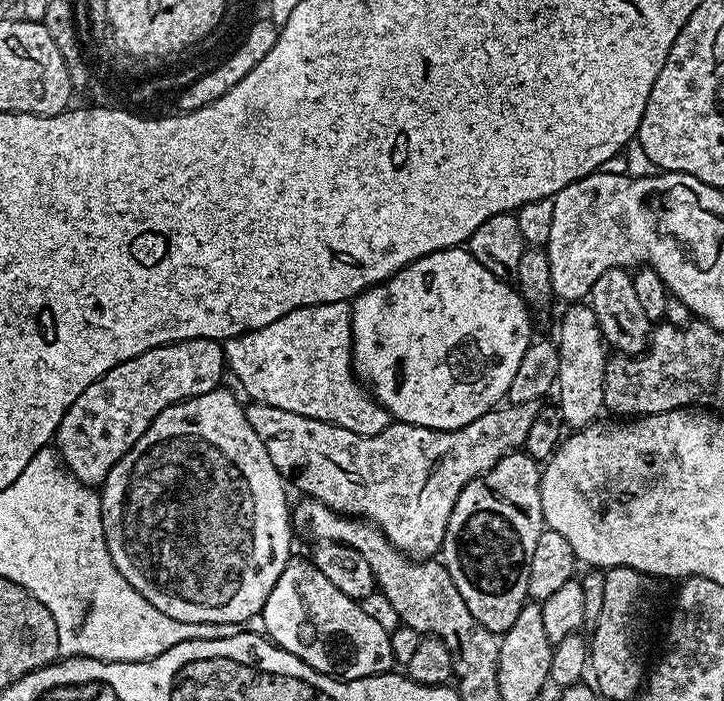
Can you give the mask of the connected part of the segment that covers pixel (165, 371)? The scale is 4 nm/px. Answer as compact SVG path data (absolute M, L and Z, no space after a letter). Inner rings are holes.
M179 340L176 344L163 344L157 348L146 350L146 354L138 354L138 358L130 358L118 366L114 366L102 378L98 378L66 410L62 422L54 437L54 447L64 465L72 475L89 486L103 485L106 474L124 457L146 434L150 422L162 414L172 404L180 400L189 400L191 396L200 396L203 392L212 392L221 387L225 372L224 345L218 340Z

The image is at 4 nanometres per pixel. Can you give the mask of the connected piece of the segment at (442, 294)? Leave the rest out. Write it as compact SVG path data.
M464 246L438 250L434 254L426 254L410 262L402 270L395 272L390 279L360 293L355 300L351 301L350 307L352 310L352 366L357 377L367 385L375 400L387 410L393 421L433 428L439 432L458 430L474 422L474 418L482 418L482 414L491 412L497 407L507 397L510 382L514 378L514 373L518 371L518 362L522 362L522 354L526 354L529 344L534 340L531 320L533 317L523 297L509 281L499 280L486 270Z

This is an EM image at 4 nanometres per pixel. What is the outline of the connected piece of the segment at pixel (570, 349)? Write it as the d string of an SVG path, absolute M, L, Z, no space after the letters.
M574 302L567 306L556 337L559 350L556 404L565 425L579 430L593 423L599 417L599 412L603 411L608 350L591 307L584 302Z

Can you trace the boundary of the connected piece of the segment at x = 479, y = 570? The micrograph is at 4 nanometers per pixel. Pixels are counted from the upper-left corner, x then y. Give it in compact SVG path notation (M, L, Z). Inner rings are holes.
M523 450L506 454L494 467L470 481L462 494L458 494L458 502L454 502L454 510L446 526L442 549L444 569L450 578L454 578L454 586L458 586L458 594L462 594L462 602L466 602L470 614L474 614L474 618L478 618L486 630L497 634L514 626L518 610L522 610L529 599L528 563L530 558L534 558L538 538L546 530L540 493L541 471L538 461Z

